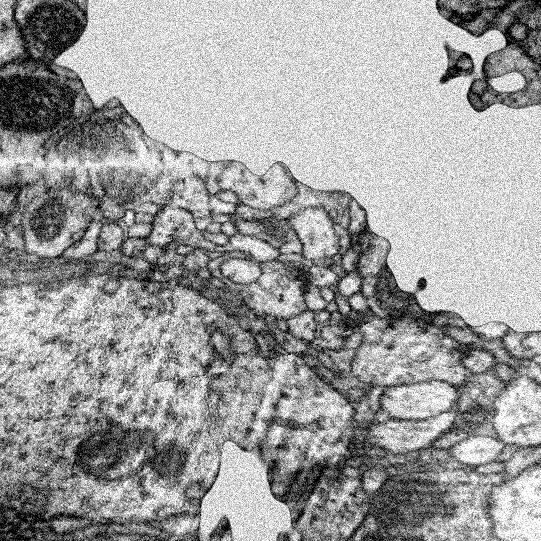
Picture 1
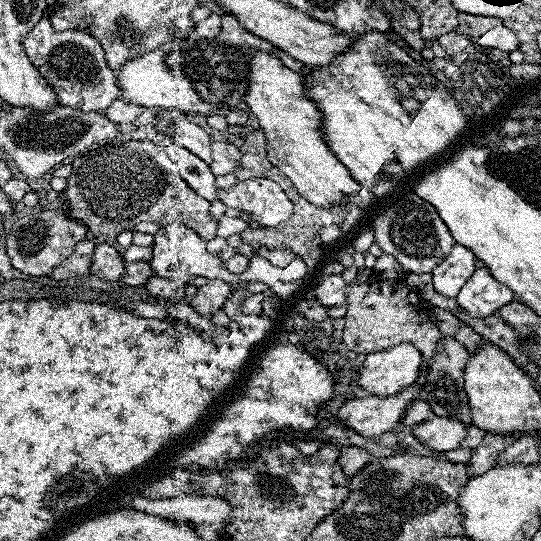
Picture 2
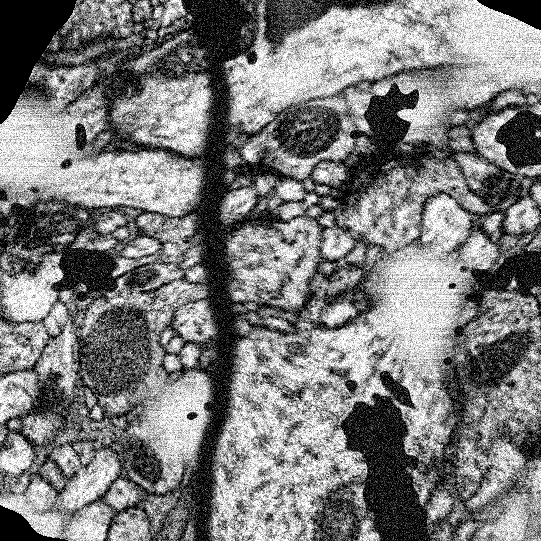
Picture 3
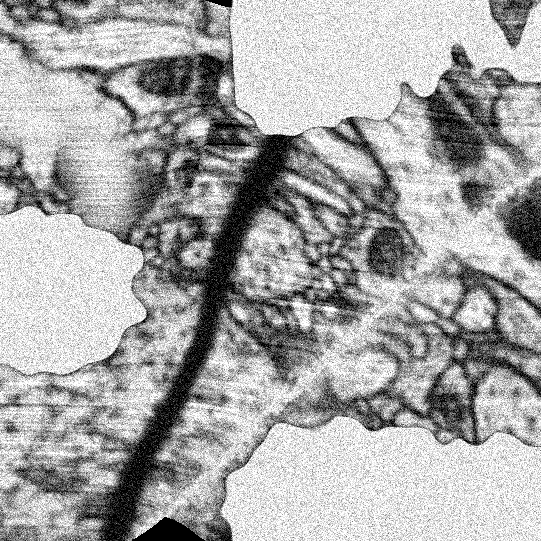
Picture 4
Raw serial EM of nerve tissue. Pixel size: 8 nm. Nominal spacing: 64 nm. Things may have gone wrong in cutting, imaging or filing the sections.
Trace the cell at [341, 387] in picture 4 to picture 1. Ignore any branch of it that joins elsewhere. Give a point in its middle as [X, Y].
[415, 402]

